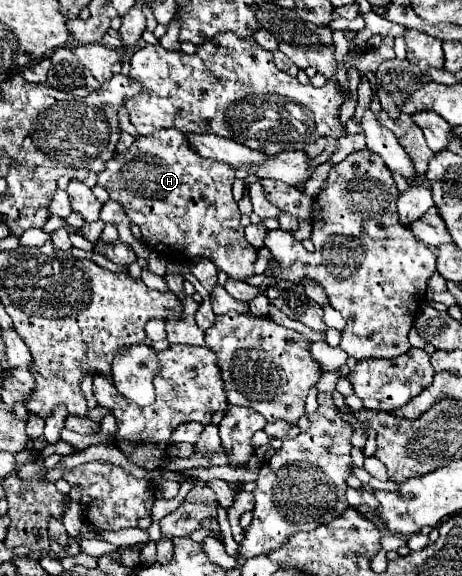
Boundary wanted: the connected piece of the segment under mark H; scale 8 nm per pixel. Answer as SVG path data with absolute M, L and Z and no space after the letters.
M164 128L156 130L150 136L140 136L130 150L114 156L106 162L104 172L98 174L98 184L108 190L110 198L120 202L132 220L142 230L142 240L164 258L186 264L194 258L208 258L216 264L218 270L224 270L228 278L236 278L246 282L252 278L256 248L244 238L244 228L240 224L240 210L236 200L232 198L234 170L222 162L212 162L200 158L192 146L188 146L188 138L180 130Z

